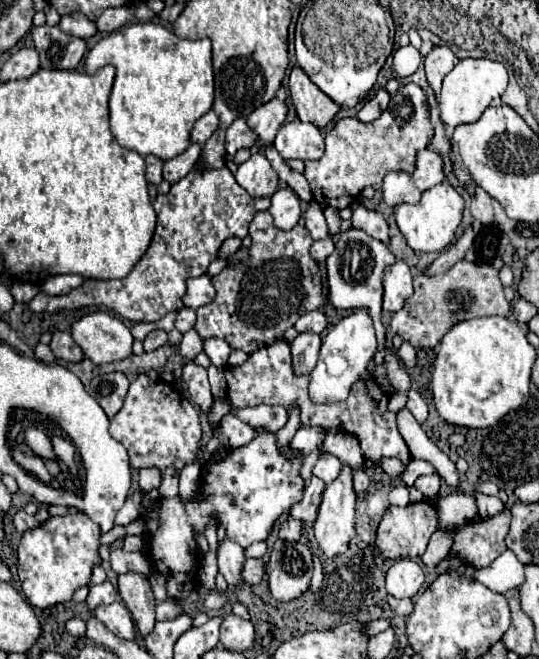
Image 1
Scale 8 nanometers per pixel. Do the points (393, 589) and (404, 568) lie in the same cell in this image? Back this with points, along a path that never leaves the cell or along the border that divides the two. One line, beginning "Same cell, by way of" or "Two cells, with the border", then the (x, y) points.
Same cell, by way of (395, 579)

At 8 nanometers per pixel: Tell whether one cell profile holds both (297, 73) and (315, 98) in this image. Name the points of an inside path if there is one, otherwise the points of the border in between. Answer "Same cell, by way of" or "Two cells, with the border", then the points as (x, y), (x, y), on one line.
Same cell, by way of (306, 86)

